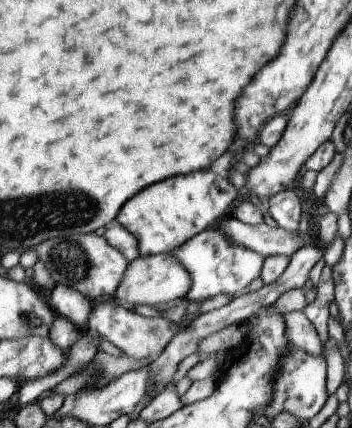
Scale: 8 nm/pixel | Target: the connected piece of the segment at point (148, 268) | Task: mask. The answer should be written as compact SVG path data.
M172 253L155 254L146 257L136 257L126 266L126 272L122 276L122 282L114 294L114 298L120 304L127 307L149 304L150 306L166 304L178 298L186 298L191 289L191 278L188 271Z

